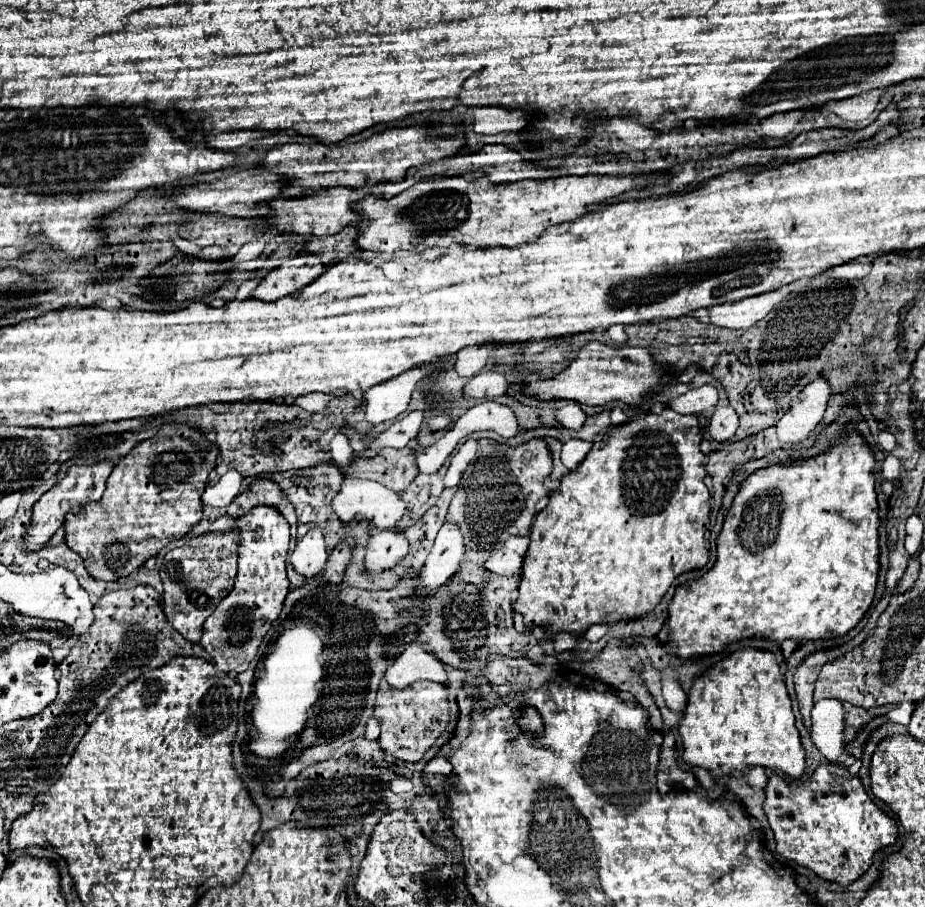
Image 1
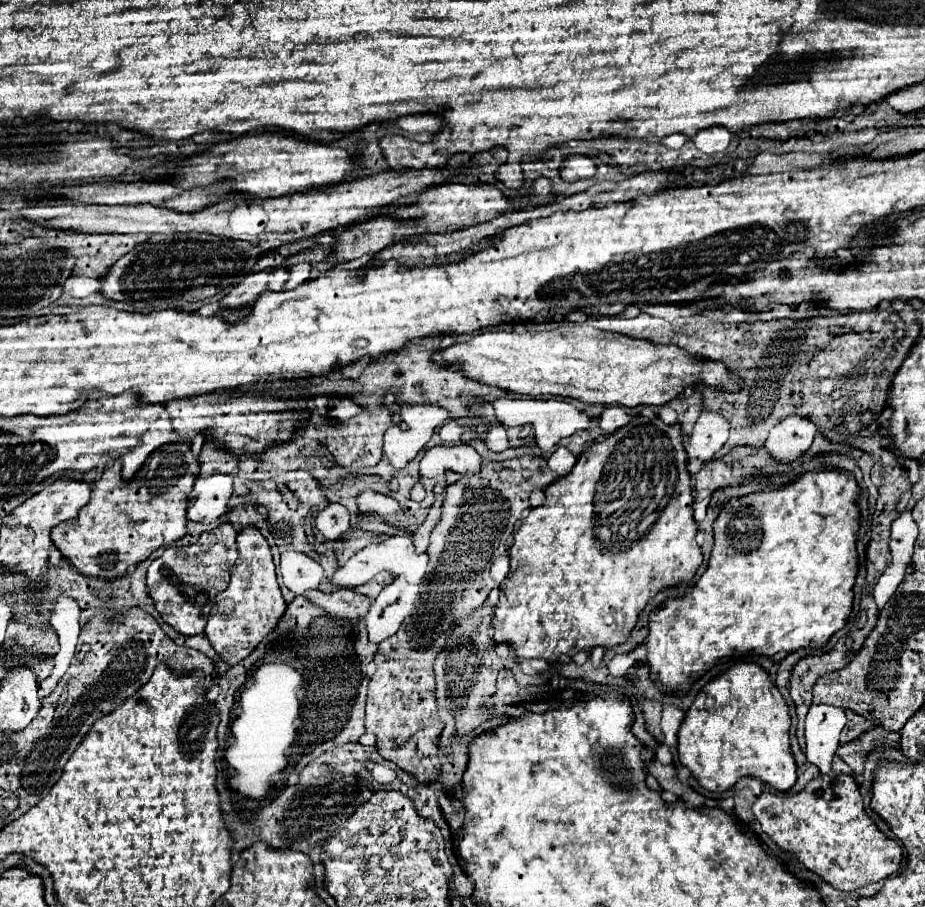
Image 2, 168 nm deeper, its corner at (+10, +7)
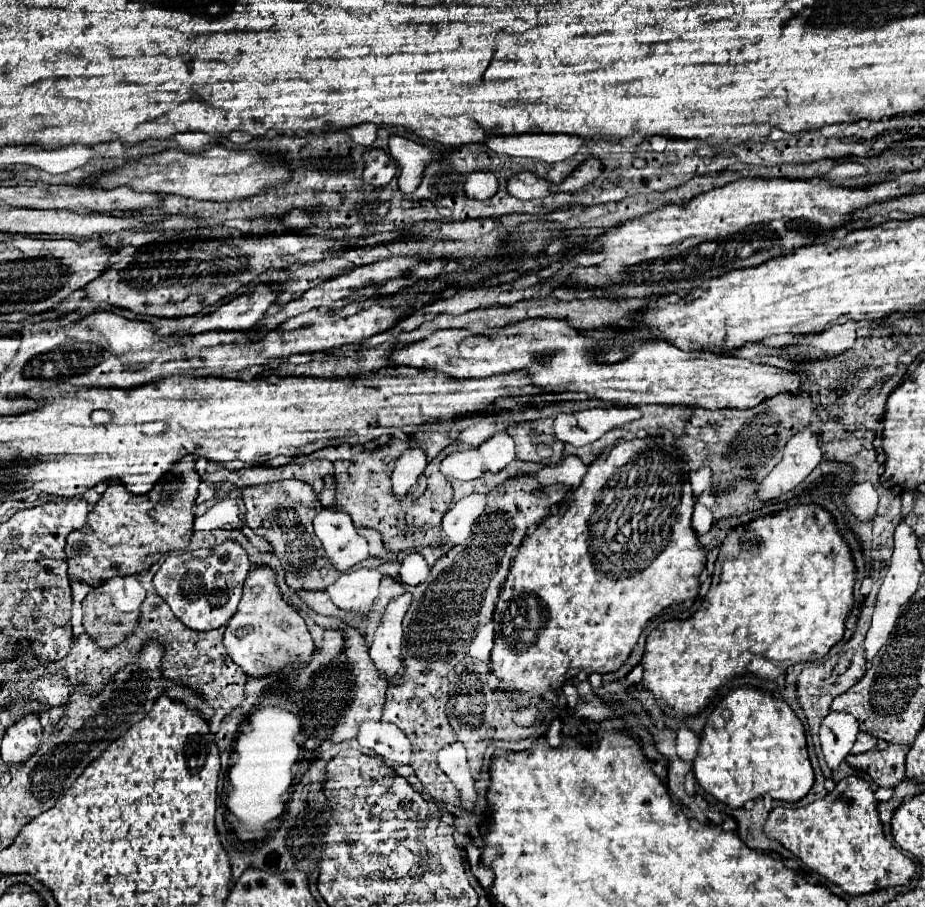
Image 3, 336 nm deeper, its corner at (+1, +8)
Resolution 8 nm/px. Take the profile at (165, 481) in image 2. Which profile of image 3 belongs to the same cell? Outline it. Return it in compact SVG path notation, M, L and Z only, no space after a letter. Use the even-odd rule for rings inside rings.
M189 453L145 495L129 493L119 481L111 481L107 491L89 511L87 527L75 529L67 537L67 565L71 579L89 585L123 575L137 575L159 561L161 555L185 549L193 537L195 499L201 477L195 471L195 457Z

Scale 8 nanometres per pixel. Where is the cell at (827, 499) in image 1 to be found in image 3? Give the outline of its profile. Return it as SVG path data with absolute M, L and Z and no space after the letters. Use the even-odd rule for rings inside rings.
M793 505L787 507L779 513L773 515L763 515L757 517L749 523L737 525L735 529L729 531L727 539L723 541L721 549L719 549L719 557L715 563L715 571L713 571L713 581L711 581L711 589L707 593L707 597L703 599L701 607L695 611L693 617L679 621L679 619L671 619L671 621L663 621L657 629L653 629L647 637L647 645L645 645L645 653L641 659L641 665L645 669L643 673L643 685L655 695L655 699L659 703L667 703L667 705L659 705L665 713L673 715L673 717L687 717L687 715L695 715L701 709L707 707L707 703L713 699L713 695L717 693L719 687L723 687L733 675L741 675L741 673L755 673L759 677L765 679L777 679L779 675L783 675L787 671L787 667L799 663L799 661L817 661L823 659L829 649L839 643L843 639L843 631L845 631L845 619L851 613L853 607L853 585L855 585L855 577L857 577L857 569L851 557L851 549L845 543L845 539L841 537L837 523L833 519L833 515L819 507L819 505Z

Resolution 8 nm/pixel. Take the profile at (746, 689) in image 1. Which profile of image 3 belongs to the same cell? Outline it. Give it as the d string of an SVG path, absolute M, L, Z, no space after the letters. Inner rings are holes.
M743 685L731 689L719 701L705 723L699 741L699 751L693 761L693 773L697 777L697 783L707 793L711 793L717 801L727 803L729 807L743 807L745 801L763 797L765 793L769 793L777 801L799 801L809 793L813 785L813 769L807 755L803 723L783 699L775 699L771 693L759 687Z

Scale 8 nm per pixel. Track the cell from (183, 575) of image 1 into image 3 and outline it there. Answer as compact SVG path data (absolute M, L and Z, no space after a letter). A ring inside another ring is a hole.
M227 541L213 551L185 551L167 555L153 577L155 591L171 607L173 615L189 629L211 631L223 627L237 611L241 587L249 573L249 555L237 541Z

